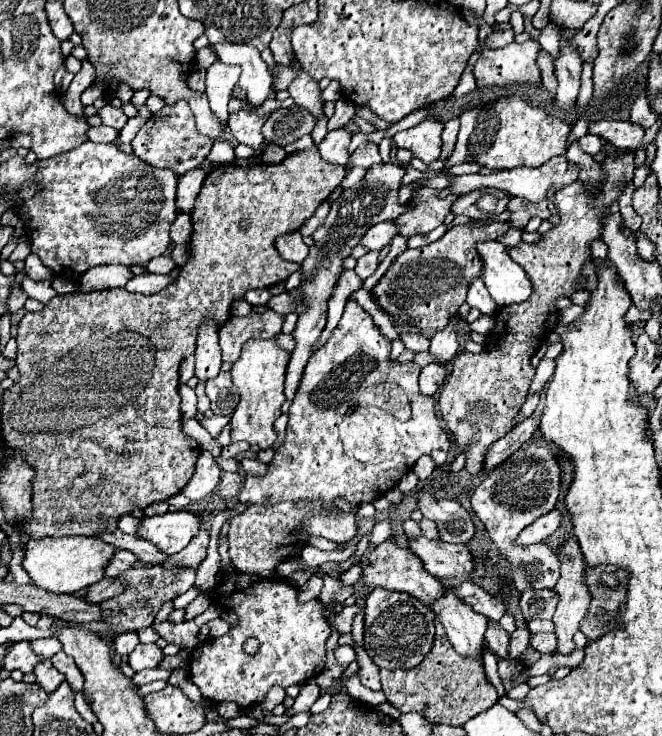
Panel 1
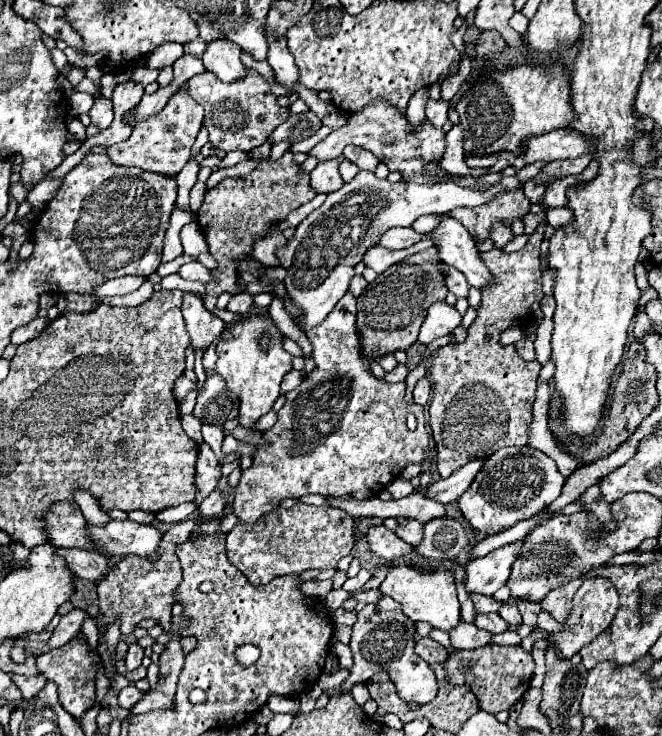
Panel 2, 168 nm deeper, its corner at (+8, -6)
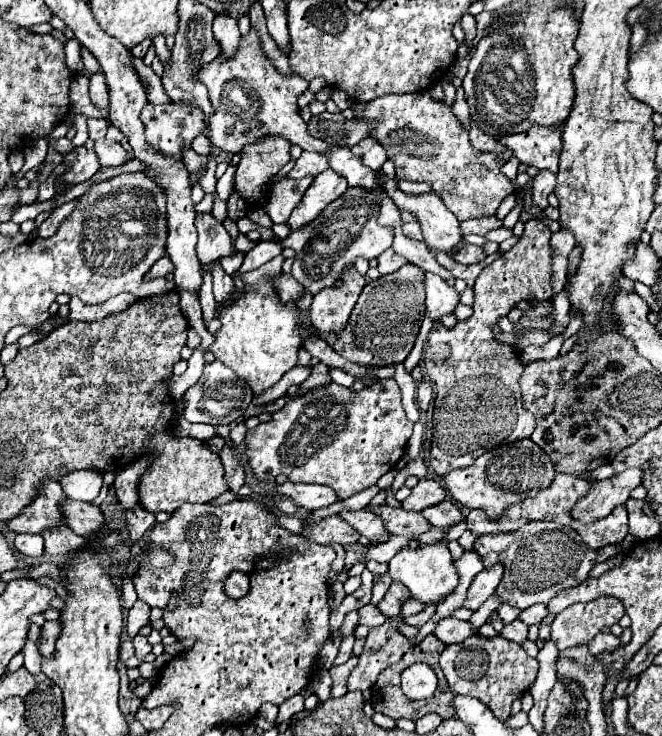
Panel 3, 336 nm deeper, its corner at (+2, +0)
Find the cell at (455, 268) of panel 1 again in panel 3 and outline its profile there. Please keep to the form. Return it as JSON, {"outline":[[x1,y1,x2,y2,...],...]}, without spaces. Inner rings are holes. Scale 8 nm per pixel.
{"outline":[[404,264,400,270,380,276,364,286,346,328,338,334,322,334,328,344,346,360,362,366,388,366,404,362,410,354,424,316,424,270]]}

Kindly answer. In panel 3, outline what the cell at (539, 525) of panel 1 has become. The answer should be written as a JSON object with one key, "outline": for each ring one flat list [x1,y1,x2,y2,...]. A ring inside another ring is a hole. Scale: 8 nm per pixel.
{"outline":[[494,564,490,566,490,570,484,568,482,572,478,572,468,588,468,598,464,606,470,610,480,608,496,592,500,580,502,580,502,564]]}

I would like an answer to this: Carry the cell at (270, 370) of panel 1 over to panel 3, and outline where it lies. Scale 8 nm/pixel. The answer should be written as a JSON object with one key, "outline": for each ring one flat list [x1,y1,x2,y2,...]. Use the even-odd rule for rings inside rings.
{"outline":[[276,256,264,266,250,270,242,276,246,292,236,296,232,304,220,308,222,328,216,334,216,342,208,348,216,360,232,368,252,388,254,396,272,388,284,372,296,366,298,348,302,344,298,336,298,314,292,304,282,304,272,286,272,276,282,270,284,256]]}

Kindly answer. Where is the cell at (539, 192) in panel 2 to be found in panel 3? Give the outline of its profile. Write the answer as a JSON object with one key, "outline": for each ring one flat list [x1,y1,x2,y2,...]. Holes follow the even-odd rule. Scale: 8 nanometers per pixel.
{"outline":[[472,124,472,128,470,128,470,144,472,144,472,148,476,148,480,152,496,152,504,160,508,160,512,156,510,150,506,150,500,142,496,142,494,138,482,134,476,124]]}

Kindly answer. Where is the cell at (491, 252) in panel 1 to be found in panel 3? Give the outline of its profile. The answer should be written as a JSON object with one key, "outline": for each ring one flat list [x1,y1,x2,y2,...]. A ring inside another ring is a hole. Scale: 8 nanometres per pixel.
{"outline":[[378,172,378,174,386,180,384,190,394,200,394,204,400,210,408,210,408,212,416,214,418,224,424,232,426,244,430,248,442,250,444,254,454,258,456,248,464,242,464,234,460,232,458,218,454,218,454,214,446,208,446,204,434,192,422,194,422,196,404,194,402,190,398,190,396,180,386,178,382,172]]}

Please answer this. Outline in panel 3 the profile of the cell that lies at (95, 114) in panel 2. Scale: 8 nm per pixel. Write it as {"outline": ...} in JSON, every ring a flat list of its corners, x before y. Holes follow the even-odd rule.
{"outline":[[92,74,90,76,90,100,96,108,100,110,108,110,110,108,110,100,108,100,108,86,106,86,106,78,104,74]]}

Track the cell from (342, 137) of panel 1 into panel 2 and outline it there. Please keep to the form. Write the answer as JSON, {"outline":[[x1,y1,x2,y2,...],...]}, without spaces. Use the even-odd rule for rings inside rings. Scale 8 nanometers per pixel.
{"outline":[[344,156,336,158,336,160,326,160,320,162,312,172,310,172,310,186,316,194,330,194,336,192,340,186,344,186,344,182,340,180,340,172,336,172,336,164,342,160]]}

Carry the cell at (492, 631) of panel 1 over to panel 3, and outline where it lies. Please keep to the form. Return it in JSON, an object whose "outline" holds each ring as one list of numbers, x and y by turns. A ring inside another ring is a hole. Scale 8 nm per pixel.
{"outline":[[454,616,444,618,438,622,438,626,434,628,434,636,438,640,442,640,444,644,456,644,456,642,464,642,464,638,478,634,478,630,470,624,470,622,462,622]]}

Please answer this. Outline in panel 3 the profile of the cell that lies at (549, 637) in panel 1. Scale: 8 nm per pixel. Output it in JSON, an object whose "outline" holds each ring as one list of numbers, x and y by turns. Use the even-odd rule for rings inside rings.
{"outline":[[480,634,466,638,462,644,450,644,446,646,446,650,440,654,440,668,446,674,448,686,454,694,466,694,472,698,478,698,480,702,484,702,498,720,506,720,510,716,510,706,516,698,522,698,530,686,534,684,534,678,538,674,538,660,530,658,520,644,506,640,502,636,494,636,494,638,484,638]]}

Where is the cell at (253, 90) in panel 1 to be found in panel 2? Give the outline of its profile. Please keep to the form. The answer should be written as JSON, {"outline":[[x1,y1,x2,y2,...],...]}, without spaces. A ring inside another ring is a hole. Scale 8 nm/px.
{"outline":[[218,38,208,44,202,62,206,70,214,72,224,82,240,80,240,76,244,76,246,72,246,66,240,62,240,50,242,48,232,40]]}

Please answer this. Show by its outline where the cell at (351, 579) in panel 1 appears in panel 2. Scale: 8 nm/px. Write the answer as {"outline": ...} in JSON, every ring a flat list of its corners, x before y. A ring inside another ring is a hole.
{"outline":[[361,568,360,572,354,578,349,578,346,580,342,588,345,591,351,592,361,589,364,584,371,578,371,576,372,575,368,570]]}

